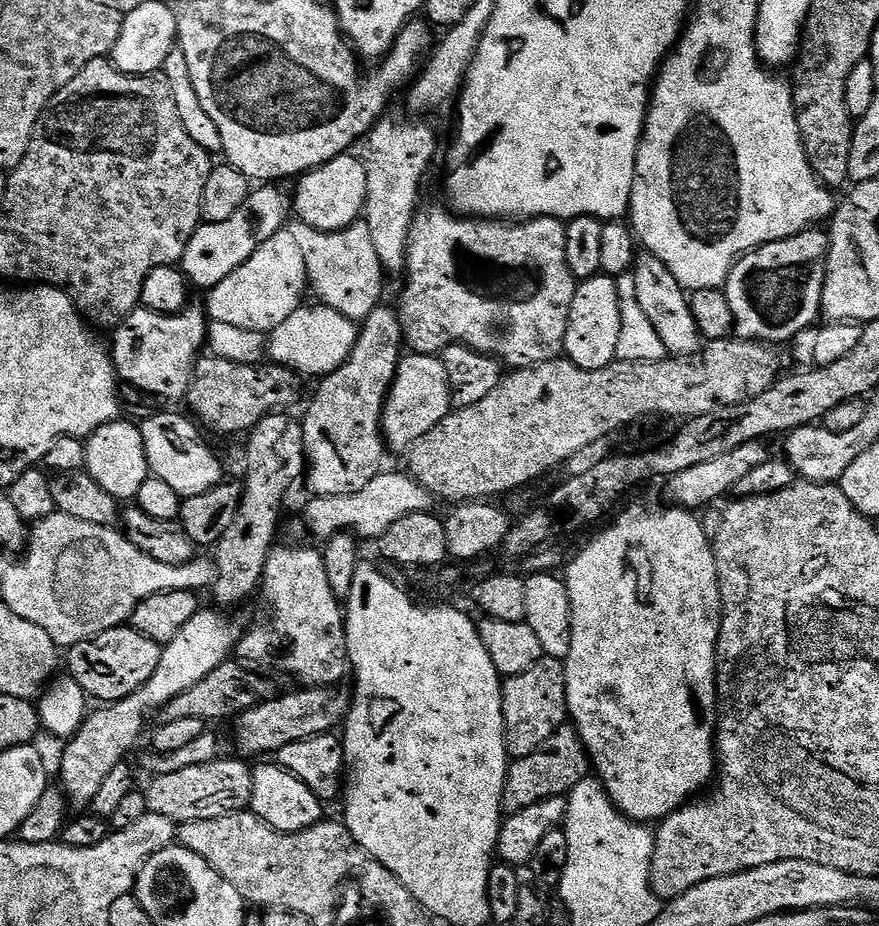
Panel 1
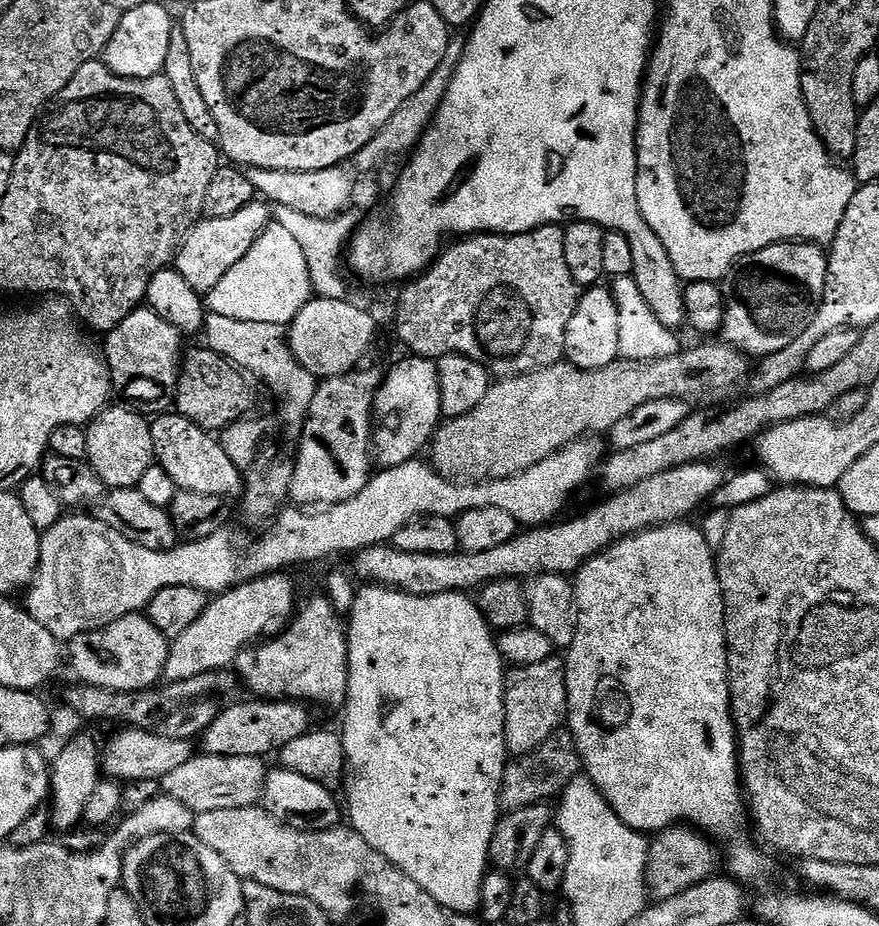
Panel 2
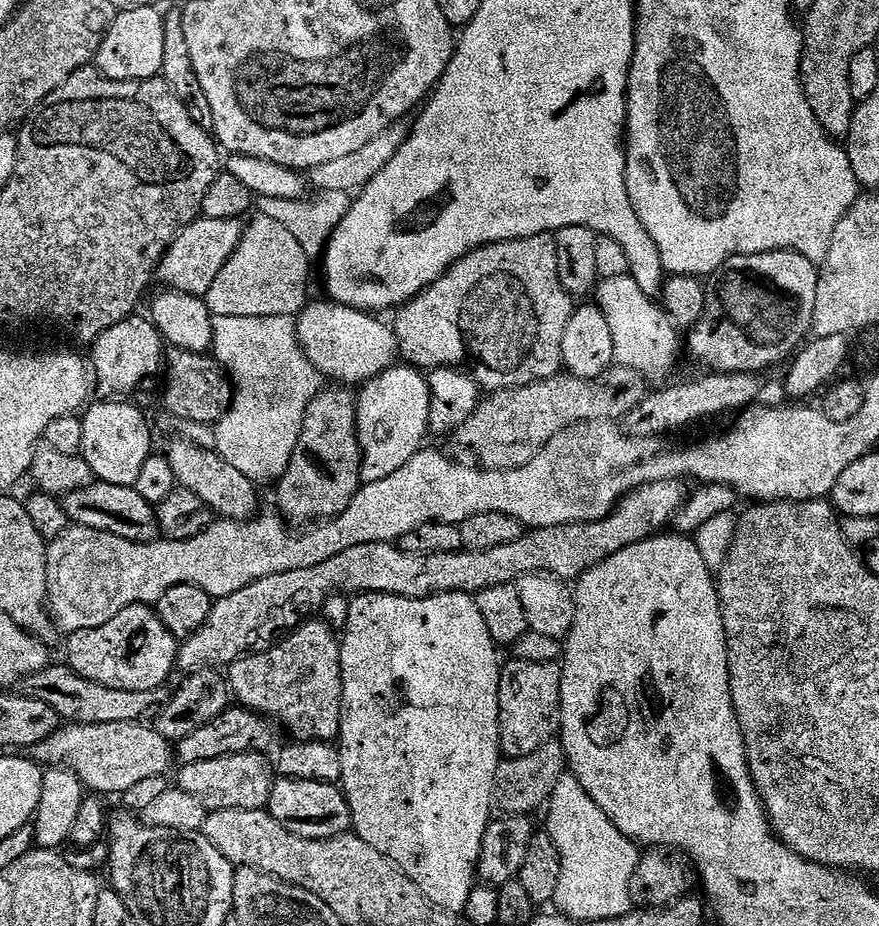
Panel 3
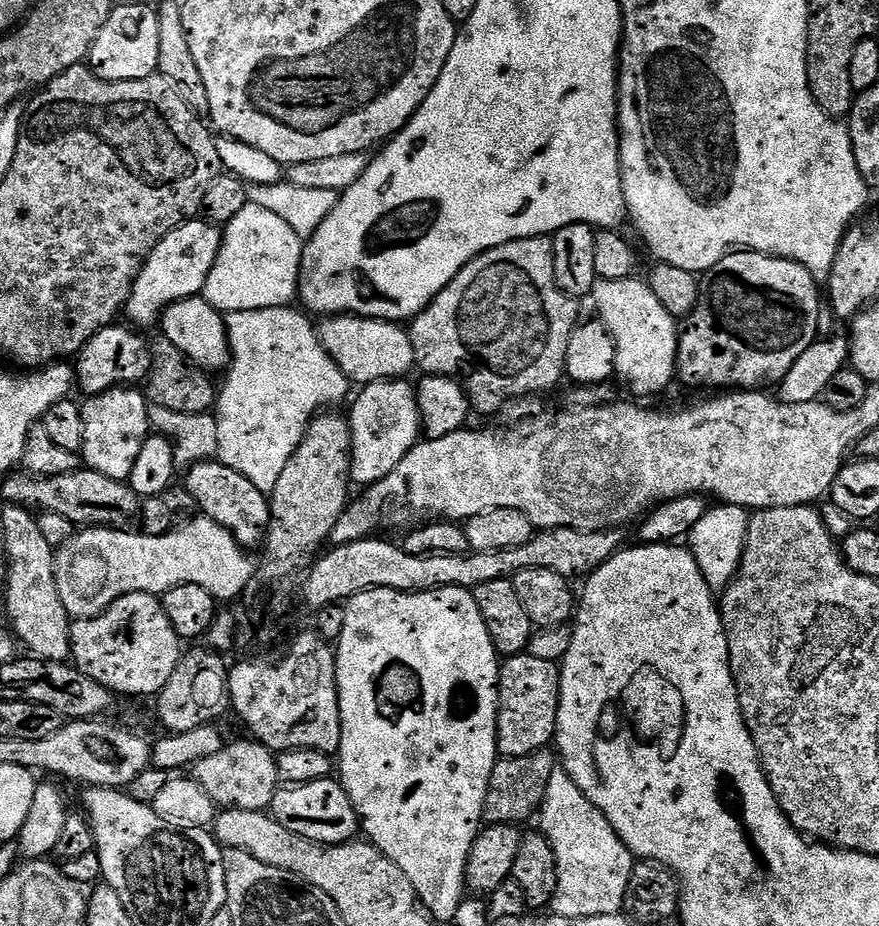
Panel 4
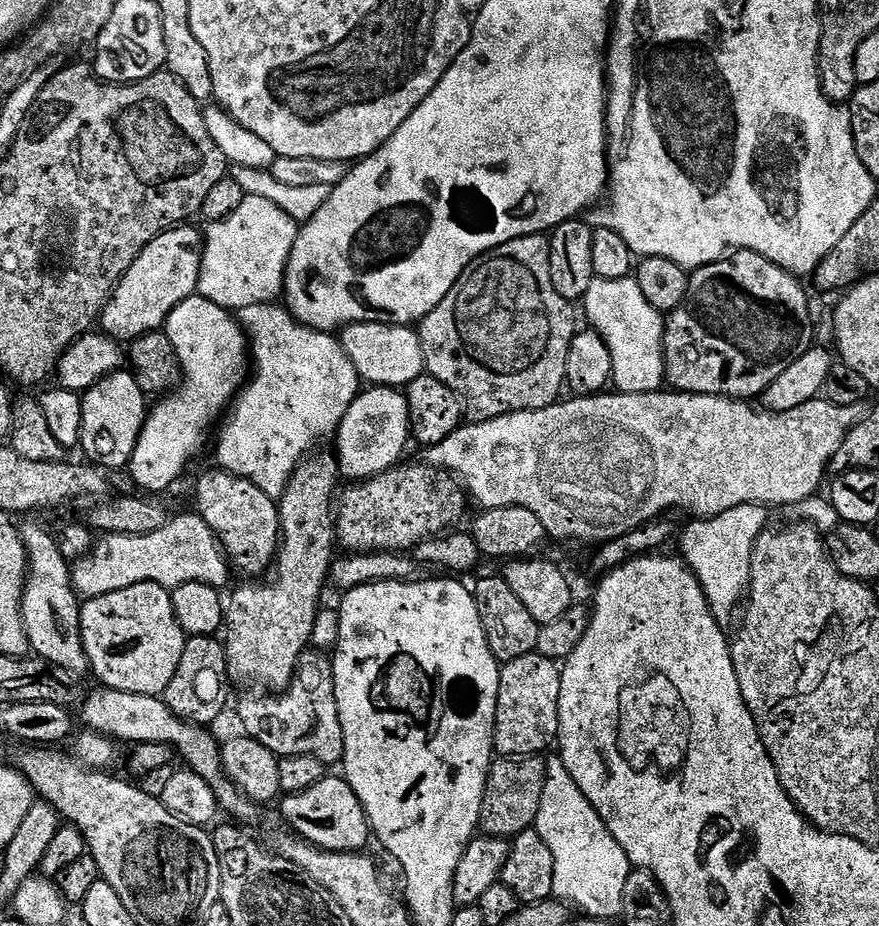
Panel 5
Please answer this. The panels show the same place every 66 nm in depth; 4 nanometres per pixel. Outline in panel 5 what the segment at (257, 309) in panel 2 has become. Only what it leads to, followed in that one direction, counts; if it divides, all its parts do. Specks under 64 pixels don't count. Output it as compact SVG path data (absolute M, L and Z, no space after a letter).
M245 195L242 206L225 220L214 220L203 233L204 253L197 293L229 310L275 301L284 291L284 275L294 250L297 221L262 197Z

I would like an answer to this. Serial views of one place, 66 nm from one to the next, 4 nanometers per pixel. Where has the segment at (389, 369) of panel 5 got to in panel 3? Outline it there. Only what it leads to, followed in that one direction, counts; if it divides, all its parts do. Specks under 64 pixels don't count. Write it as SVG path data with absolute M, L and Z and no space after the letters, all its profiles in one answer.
M324 300L318 301L317 304L309 303L296 320L296 338L303 352L308 355L308 361L320 371L321 377L328 379L329 376L332 379L329 381L339 382L344 386L360 386L397 363L401 355L400 343L396 340L395 331L380 321L383 319L367 312L360 312L357 308L347 308L344 304Z

